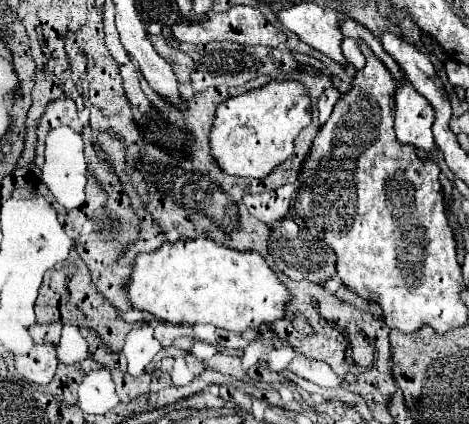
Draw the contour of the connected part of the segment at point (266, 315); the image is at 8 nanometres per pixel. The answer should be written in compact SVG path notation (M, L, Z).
M209 238L165 242L151 254L139 254L131 266L131 276L125 288L131 306L153 314L157 320L171 324L213 324L215 328L239 334L247 328L255 332L267 330L271 322L285 316L285 306L289 302L287 288L257 252L229 250Z

